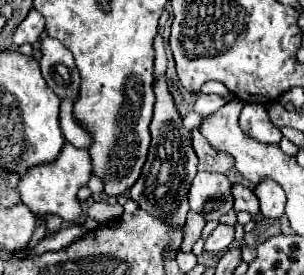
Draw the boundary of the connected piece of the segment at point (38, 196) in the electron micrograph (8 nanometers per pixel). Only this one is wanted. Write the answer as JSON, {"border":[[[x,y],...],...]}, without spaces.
{"border":[[[71,143],[63,145],[63,151],[59,153],[59,157],[53,163],[43,163],[43,165],[35,165],[29,167],[29,171],[21,177],[19,181],[19,195],[21,195],[21,203],[25,203],[27,207],[31,207],[37,215],[39,215],[39,227],[33,233],[31,241],[29,241],[29,249],[35,249],[37,243],[41,243],[41,239],[45,237],[45,215],[47,213],[55,213],[59,215],[63,221],[75,221],[81,215],[81,203],[77,199],[77,191],[79,187],[87,185],[89,177],[91,177],[91,157],[87,149],[77,149]]]}

